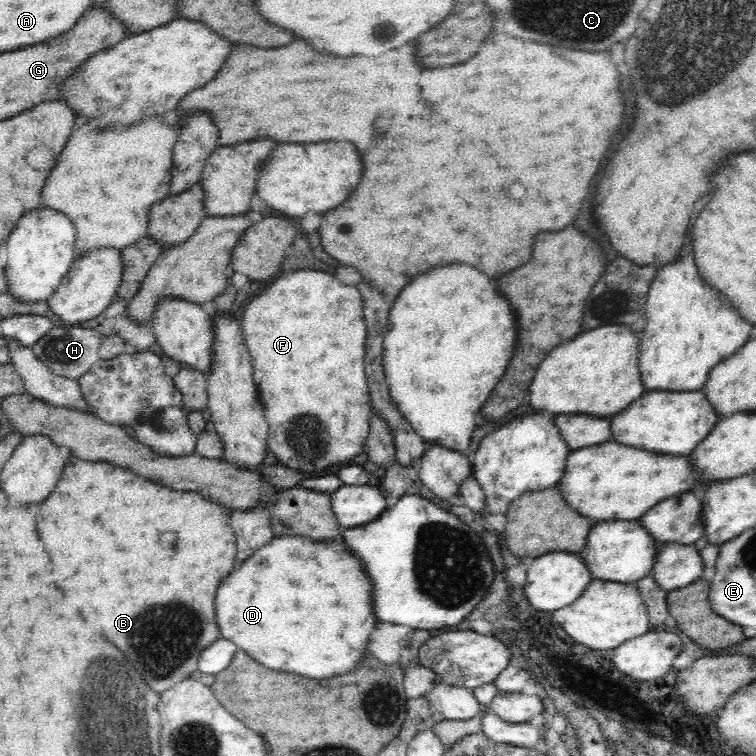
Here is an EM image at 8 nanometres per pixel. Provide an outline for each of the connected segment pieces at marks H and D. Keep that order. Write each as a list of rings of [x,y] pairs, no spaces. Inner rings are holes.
[[[61,325],[52,327],[34,346],[32,352],[38,360],[41,360],[56,376],[70,379],[79,379],[86,374],[90,367],[99,360],[99,344],[101,336],[90,328],[79,325]]]
[[[278,535],[265,545],[262,545],[252,556],[243,560],[242,568],[238,568],[230,580],[226,580],[226,584],[222,584],[222,592],[218,592],[218,616],[216,616],[216,624],[220,629],[220,636],[232,640],[238,649],[246,650],[250,656],[254,656],[254,660],[258,660],[260,664],[266,664],[266,668],[274,668],[276,672],[294,672],[300,674],[304,678],[332,678],[332,676],[342,676],[342,674],[350,674],[356,664],[362,660],[362,656],[368,652],[368,636],[374,630],[374,626],[378,624],[376,616],[374,616],[374,590],[370,579],[369,572],[366,572],[362,560],[358,559],[358,555],[354,555],[352,549],[346,545],[346,541],[342,536],[338,536],[332,540],[314,540],[306,535]]]

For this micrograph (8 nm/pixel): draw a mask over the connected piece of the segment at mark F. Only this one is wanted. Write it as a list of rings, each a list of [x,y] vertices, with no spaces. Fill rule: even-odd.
[[[300,269],[288,278],[280,274],[280,278],[246,306],[239,324],[242,324],[246,348],[252,356],[259,401],[270,426],[267,448],[278,464],[292,471],[323,471],[327,466],[347,462],[365,451],[371,402],[366,400],[362,362],[368,336],[366,328],[354,328],[364,326],[362,298],[356,286],[346,286],[326,272]]]

